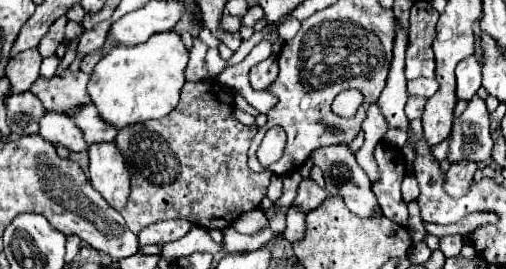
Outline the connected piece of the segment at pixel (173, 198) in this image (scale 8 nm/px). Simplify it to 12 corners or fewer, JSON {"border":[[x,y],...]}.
{"border":[[218,82],[116,136],[126,226],[228,228],[272,172]]}

